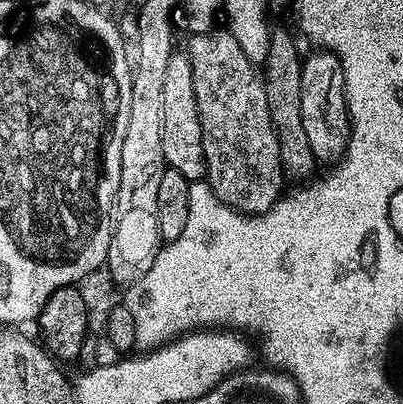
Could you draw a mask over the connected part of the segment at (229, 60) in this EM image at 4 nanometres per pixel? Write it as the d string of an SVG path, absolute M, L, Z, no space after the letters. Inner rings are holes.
M213 29L204 35L192 35L186 41L188 43L185 54L191 62L193 93L197 97L203 134L203 160L207 166L206 182L211 184L211 190L226 207L234 207L240 213L261 215L275 203L280 202L284 194L285 164L283 158L279 156L277 133L267 104L267 88L256 64L251 63L249 57L245 57L245 49L237 45L237 37L233 37L230 31Z

